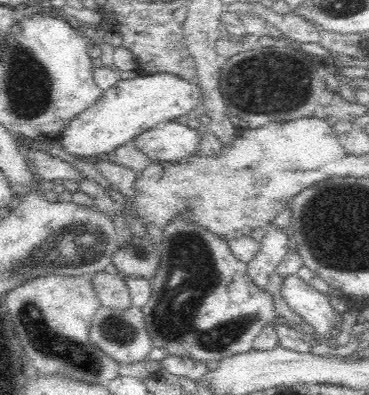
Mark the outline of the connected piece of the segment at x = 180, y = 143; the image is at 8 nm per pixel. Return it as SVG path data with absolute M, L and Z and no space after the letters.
M172 120L143 131L132 142L153 162L174 163L197 151L202 130Z

